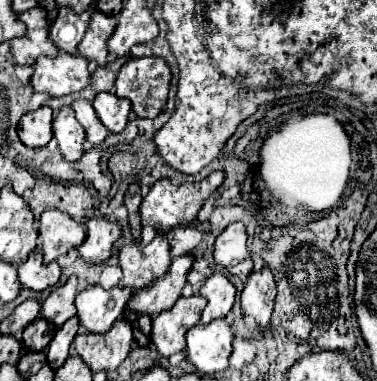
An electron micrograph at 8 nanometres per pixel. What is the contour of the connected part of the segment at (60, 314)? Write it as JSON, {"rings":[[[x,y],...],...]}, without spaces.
{"rings":[[[70,276],[64,286],[58,286],[42,302],[42,318],[52,320],[56,324],[56,328],[60,328],[72,316],[76,316],[76,306],[74,306],[74,298],[78,294],[76,284],[78,284],[78,278]]]}

